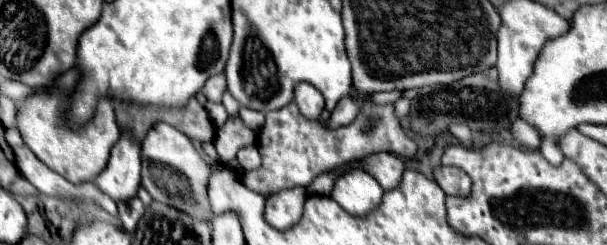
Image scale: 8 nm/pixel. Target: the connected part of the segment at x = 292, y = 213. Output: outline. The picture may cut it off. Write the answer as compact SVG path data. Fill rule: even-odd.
M292 187L270 195L266 201L266 221L276 229L288 229L296 225L302 217L302 207L306 201L304 187Z

